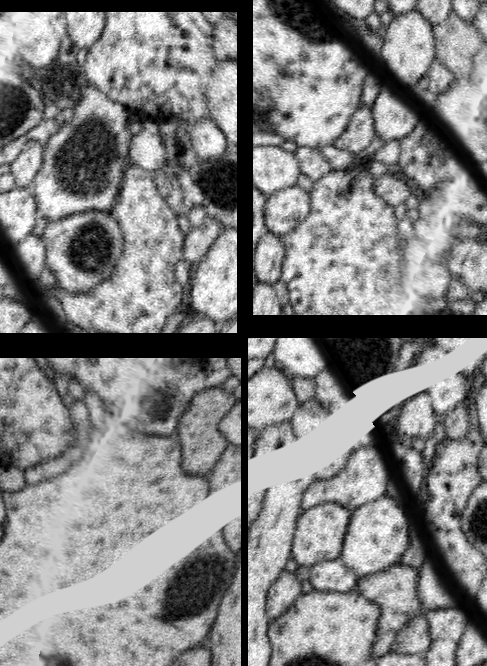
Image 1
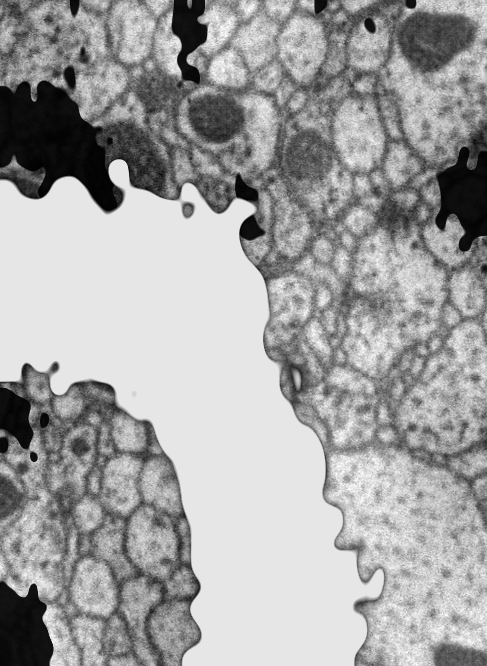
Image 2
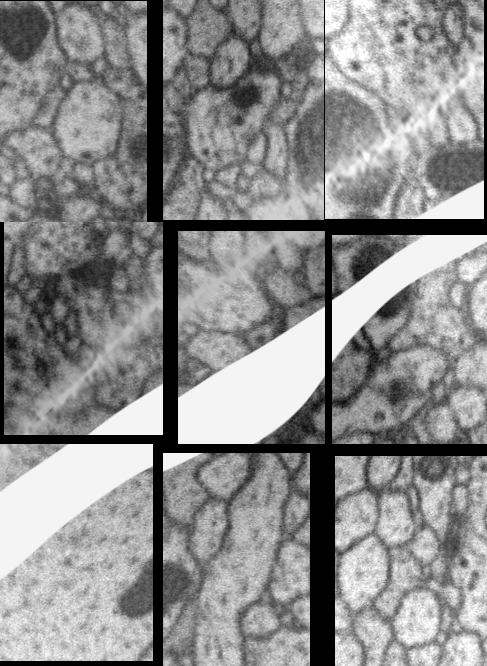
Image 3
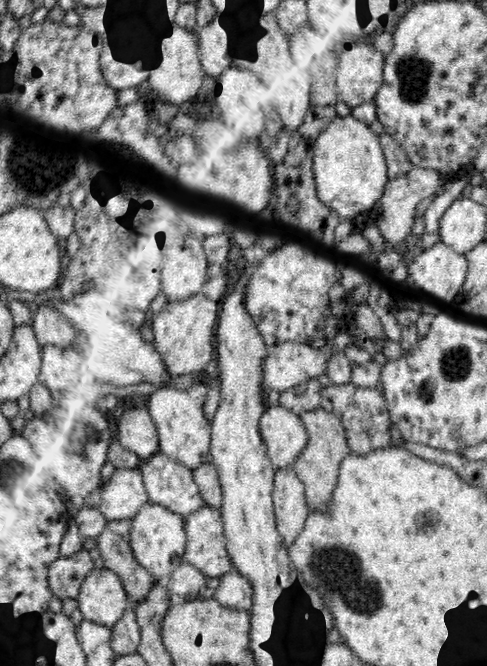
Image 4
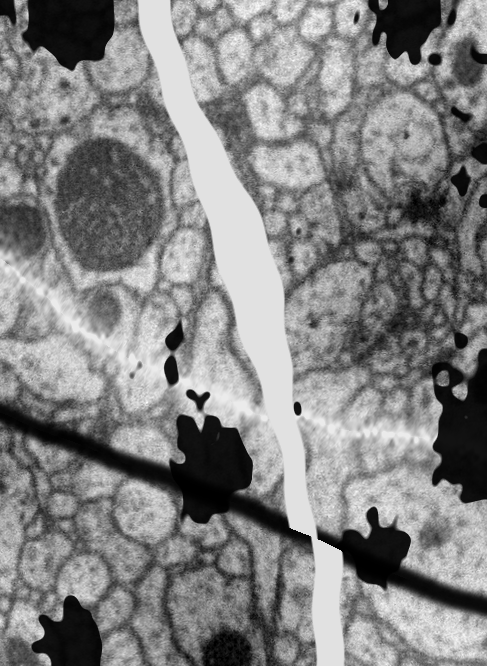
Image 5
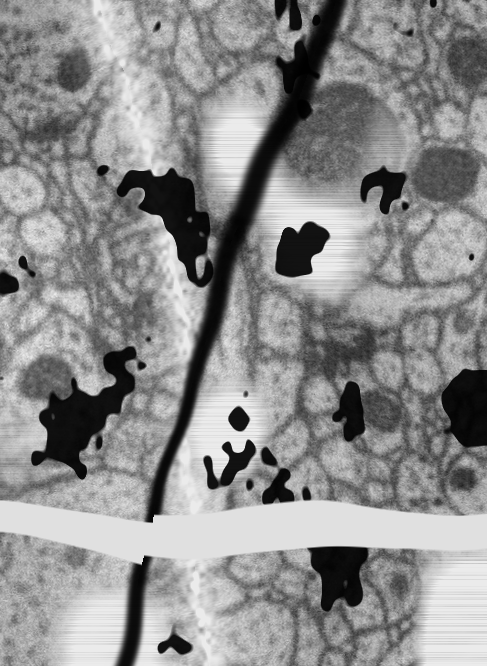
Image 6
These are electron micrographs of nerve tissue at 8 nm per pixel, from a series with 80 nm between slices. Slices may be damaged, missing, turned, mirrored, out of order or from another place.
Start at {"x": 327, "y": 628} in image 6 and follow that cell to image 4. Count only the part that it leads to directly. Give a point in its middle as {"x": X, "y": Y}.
{"x": 124, "y": 639}

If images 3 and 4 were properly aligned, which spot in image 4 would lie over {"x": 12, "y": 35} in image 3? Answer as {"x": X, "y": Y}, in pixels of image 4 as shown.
{"x": 423, "y": 75}

